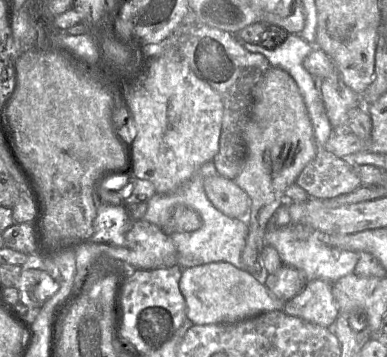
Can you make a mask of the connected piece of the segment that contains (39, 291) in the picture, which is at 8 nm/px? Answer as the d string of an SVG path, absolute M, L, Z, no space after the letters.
M31 267L22 270L16 288L20 293L19 301L28 308L41 308L58 292L60 285L46 271Z

